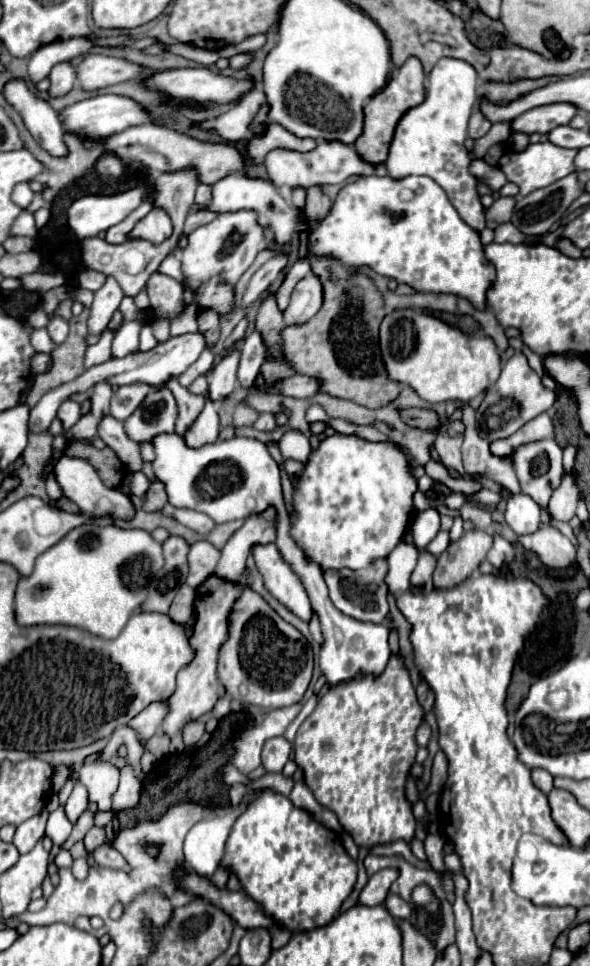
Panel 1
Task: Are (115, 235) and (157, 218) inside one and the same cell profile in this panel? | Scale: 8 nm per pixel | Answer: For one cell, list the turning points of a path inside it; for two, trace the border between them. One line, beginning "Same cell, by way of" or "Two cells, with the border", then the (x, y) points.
Two cells, with the border (129, 238), (135, 224), (149, 214), (154, 205)

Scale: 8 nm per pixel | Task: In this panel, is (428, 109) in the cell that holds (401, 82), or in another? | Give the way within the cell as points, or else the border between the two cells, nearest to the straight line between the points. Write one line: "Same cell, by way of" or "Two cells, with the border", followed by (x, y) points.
Two cells, with the border (384, 164), (387, 161), (388, 151), (399, 120), (407, 110), (418, 106), (425, 100), (426, 75)

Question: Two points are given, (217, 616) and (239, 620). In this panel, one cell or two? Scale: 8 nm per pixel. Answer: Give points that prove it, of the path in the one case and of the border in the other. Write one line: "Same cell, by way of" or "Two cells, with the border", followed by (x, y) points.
Two cells, with the border (217, 672), (219, 652), (221, 646), (225, 644), (228, 638), (229, 616), (235, 607), (236, 601), (239, 601), (243, 595), (244, 589), (250, 587)

